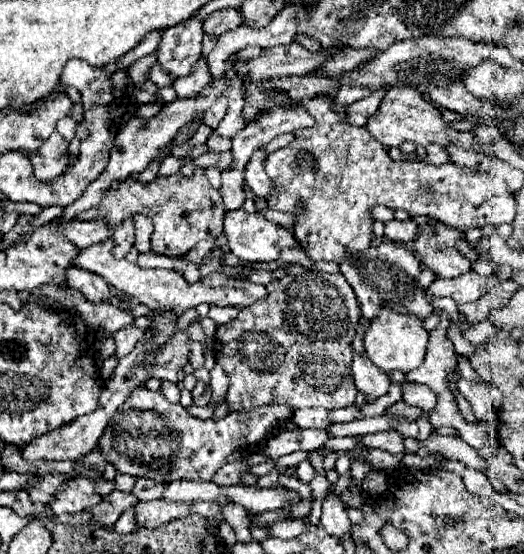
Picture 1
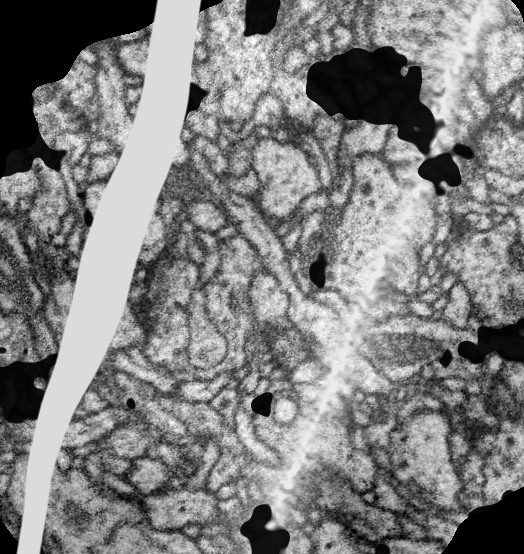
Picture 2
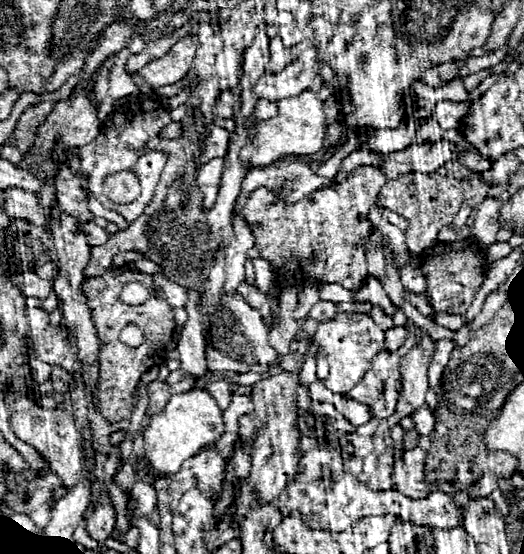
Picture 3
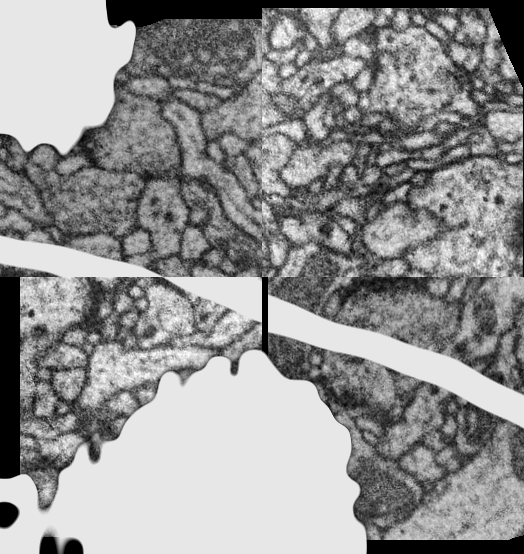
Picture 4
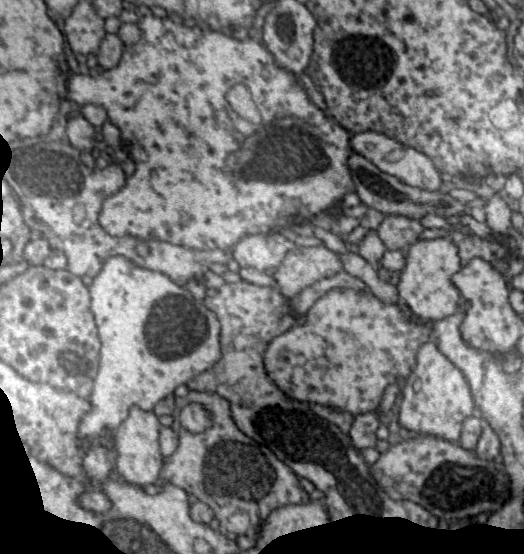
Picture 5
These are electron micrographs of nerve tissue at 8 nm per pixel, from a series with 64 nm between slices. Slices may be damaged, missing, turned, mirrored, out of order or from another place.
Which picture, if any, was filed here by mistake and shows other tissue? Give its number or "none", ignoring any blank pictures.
5

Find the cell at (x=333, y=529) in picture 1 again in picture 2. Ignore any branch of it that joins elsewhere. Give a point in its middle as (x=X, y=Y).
(x=507, y=61)

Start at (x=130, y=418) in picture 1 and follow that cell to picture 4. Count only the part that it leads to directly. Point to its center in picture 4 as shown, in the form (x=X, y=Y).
(x=269, y=151)

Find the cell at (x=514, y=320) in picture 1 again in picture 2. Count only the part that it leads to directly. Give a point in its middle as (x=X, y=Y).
(x=135, y=57)

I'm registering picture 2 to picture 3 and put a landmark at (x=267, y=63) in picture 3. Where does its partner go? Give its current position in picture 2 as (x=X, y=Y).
(x=209, y=157)

